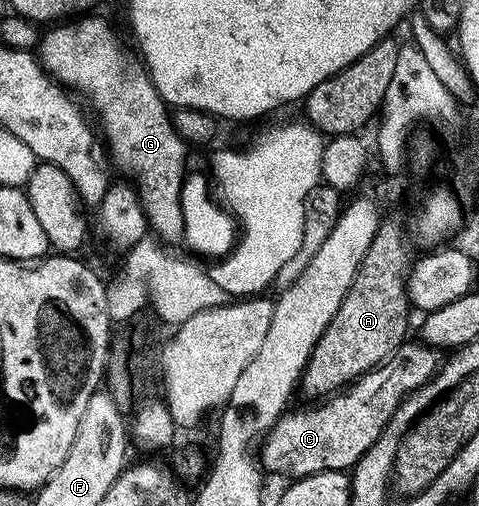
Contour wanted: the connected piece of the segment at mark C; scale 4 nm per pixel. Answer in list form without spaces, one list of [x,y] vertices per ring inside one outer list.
[[[417,339],[406,340],[377,368],[364,373],[352,385],[322,400],[314,409],[285,411],[260,442],[259,464],[266,474],[282,473],[288,479],[309,477],[323,471],[349,471],[383,435],[391,415],[439,368],[438,350]]]

